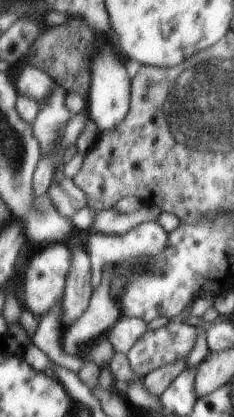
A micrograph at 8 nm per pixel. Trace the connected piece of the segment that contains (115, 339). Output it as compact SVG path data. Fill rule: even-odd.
M120 317L117 325L107 332L109 341L113 343L114 351L119 351L119 353L127 355L137 345L137 341L149 331L147 324L148 322L145 319Z

